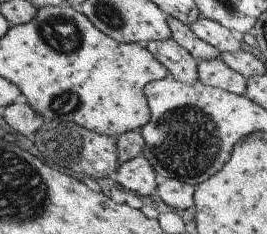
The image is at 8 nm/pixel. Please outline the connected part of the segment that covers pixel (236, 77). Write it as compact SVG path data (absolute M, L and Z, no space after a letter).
M221 56L198 61L198 80L207 86L240 95L244 94L247 81L242 74L230 69Z

